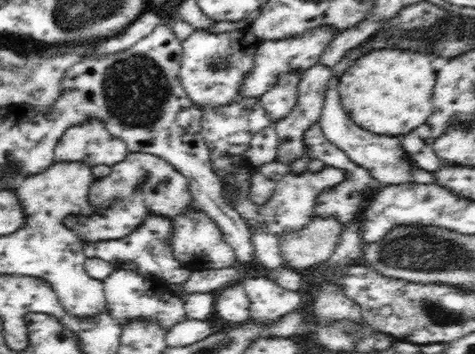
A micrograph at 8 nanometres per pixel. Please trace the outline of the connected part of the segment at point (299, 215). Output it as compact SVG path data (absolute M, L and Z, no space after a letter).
M325 166L321 171L302 172L294 175L288 171L281 181L276 181L273 195L259 206L260 209L260 227L269 233L275 235L283 235L283 233L291 233L297 229L301 229L311 223L311 217L314 217L315 199L321 195L325 189L331 189L335 185L339 185L341 181L345 181L347 176L342 169L336 167Z

